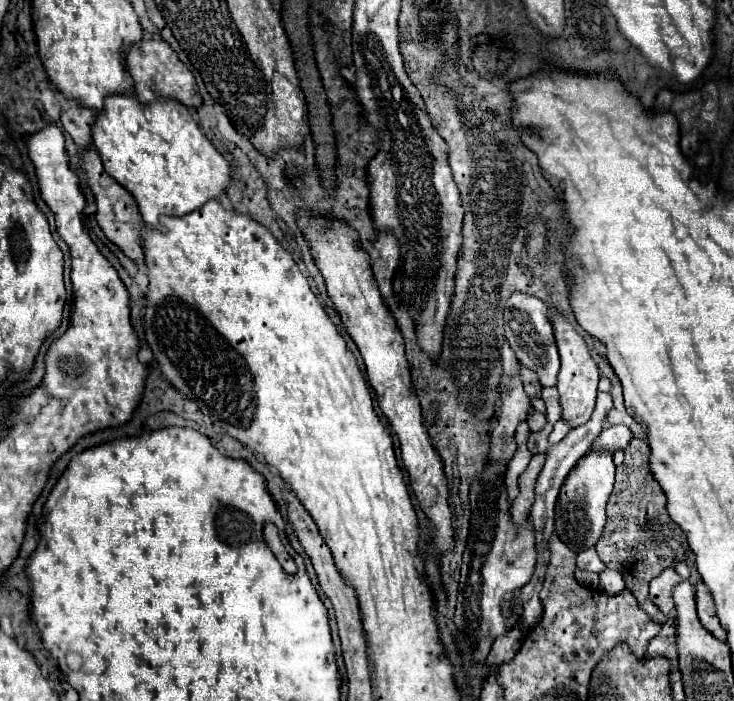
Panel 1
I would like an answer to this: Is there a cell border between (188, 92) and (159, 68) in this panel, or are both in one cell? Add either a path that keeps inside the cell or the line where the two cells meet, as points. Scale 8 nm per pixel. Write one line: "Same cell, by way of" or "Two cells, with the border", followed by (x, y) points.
Same cell, by way of (176, 88), (161, 69)

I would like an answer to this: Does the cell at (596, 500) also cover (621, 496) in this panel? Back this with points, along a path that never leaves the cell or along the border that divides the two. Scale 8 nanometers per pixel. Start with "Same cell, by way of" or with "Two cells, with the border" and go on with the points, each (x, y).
Two cells, with the border (595, 547), (596, 542), (598, 542), (600, 536), (602, 536), (605, 528), (605, 509), (610, 494), (613, 490), (616, 466)

